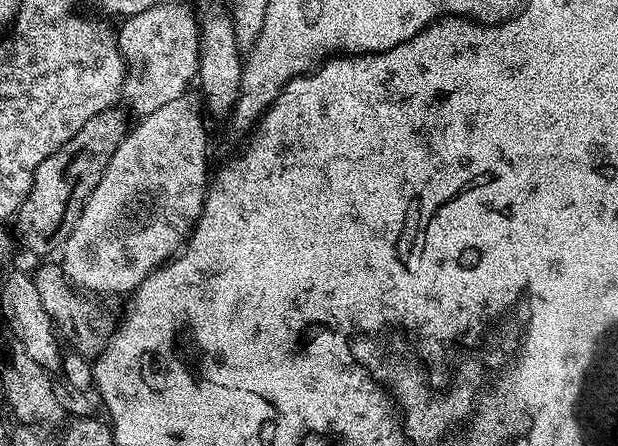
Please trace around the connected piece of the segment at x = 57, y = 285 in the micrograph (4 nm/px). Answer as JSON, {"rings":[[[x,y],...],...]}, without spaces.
{"rings":[[[43,260],[39,262],[36,272],[32,273],[32,280],[35,289],[41,300],[41,306],[56,327],[61,328],[65,322],[65,316],[73,332],[74,349],[85,358],[94,358],[103,352],[117,326],[112,312],[99,302],[95,302],[92,297],[77,291],[67,280],[58,263],[53,260]]]}

